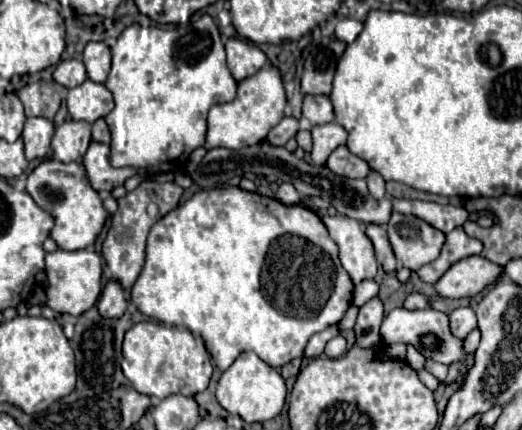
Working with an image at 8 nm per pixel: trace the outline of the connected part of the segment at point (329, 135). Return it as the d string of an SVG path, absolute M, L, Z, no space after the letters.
M336 122L314 126L310 132L314 138L314 148L312 148L314 164L324 164L336 146L346 144L346 136L348 136L348 132Z

